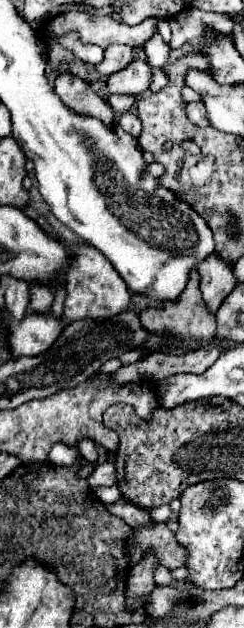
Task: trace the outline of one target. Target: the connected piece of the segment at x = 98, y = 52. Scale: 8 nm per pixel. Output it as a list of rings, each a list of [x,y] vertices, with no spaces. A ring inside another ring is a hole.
[[[68,35],[68,39],[64,39],[64,43],[68,43],[68,47],[72,47],[72,51],[76,51],[76,57],[80,61],[84,61],[92,67],[96,67],[104,59],[104,49],[102,47],[84,45],[84,43],[80,43],[80,39],[76,39],[76,35]]]

